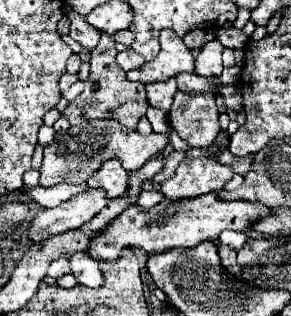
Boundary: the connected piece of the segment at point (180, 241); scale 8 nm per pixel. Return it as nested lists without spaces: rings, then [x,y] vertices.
[[[216,193],[200,195],[196,199],[184,199],[184,201],[164,199],[162,203],[158,203],[148,211],[144,211],[140,205],[130,205],[90,241],[86,253],[94,261],[116,261],[124,247],[140,247],[146,251],[146,255],[164,253],[174,247],[190,249],[200,245],[202,241],[218,239],[220,231],[224,229],[246,231],[250,229],[250,223],[254,223],[254,219],[260,219],[260,215],[268,215],[268,213],[270,209],[258,207],[258,203],[218,201]]]

